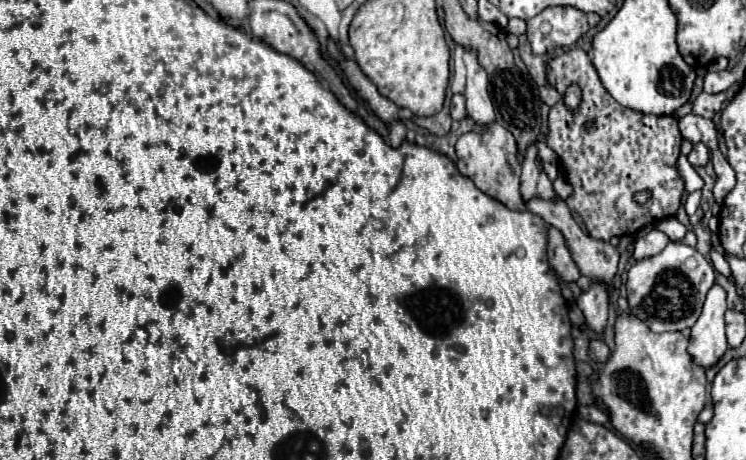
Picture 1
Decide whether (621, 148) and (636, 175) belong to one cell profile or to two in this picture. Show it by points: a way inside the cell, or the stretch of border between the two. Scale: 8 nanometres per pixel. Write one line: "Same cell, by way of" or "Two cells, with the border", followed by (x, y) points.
Same cell, by way of (628, 151), (633, 168)

